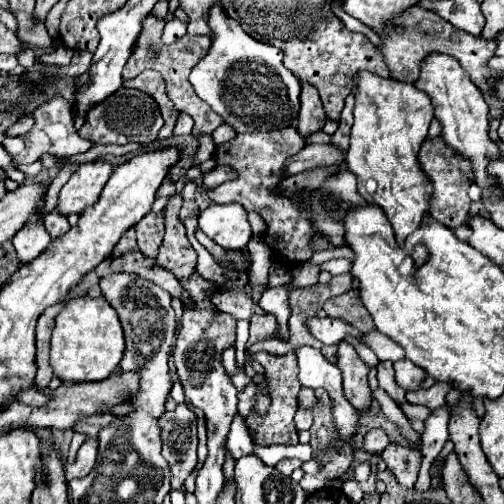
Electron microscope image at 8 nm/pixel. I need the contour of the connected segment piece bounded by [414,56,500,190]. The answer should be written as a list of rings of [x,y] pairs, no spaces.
[[[428,56],[428,60],[422,64],[420,78],[414,82],[414,86],[430,96],[432,106],[434,106],[434,116],[442,122],[444,142],[456,148],[462,156],[472,160],[476,184],[482,190],[498,186],[498,182],[486,174],[488,160],[500,158],[498,146],[488,136],[488,128],[490,128],[488,126],[488,104],[480,88],[476,88],[470,76],[460,68],[460,64],[452,60],[450,56]]]

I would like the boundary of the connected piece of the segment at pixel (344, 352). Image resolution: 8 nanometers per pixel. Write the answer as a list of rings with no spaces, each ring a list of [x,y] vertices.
[[[344,340],[338,342],[338,368],[344,378],[344,396],[356,410],[366,412],[372,404],[372,390],[368,386],[370,368]]]

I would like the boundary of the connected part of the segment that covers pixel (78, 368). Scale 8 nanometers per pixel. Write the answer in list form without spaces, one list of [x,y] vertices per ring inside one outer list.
[[[104,296],[70,298],[54,318],[50,336],[50,366],[62,382],[96,382],[118,370],[124,354],[124,334],[116,310]]]

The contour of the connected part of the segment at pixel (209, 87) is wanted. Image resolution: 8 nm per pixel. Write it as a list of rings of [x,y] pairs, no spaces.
[[[220,6],[210,10],[212,48],[190,74],[194,92],[236,132],[272,132],[298,124],[300,82],[282,64],[282,52],[250,38]]]

